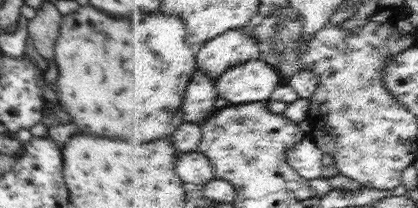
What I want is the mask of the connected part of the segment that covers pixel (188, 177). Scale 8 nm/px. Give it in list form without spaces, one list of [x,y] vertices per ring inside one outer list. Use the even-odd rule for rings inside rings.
[[[202,151],[182,152],[178,161],[178,173],[186,185],[195,188],[198,185],[206,185],[217,177],[217,169],[213,161]]]

